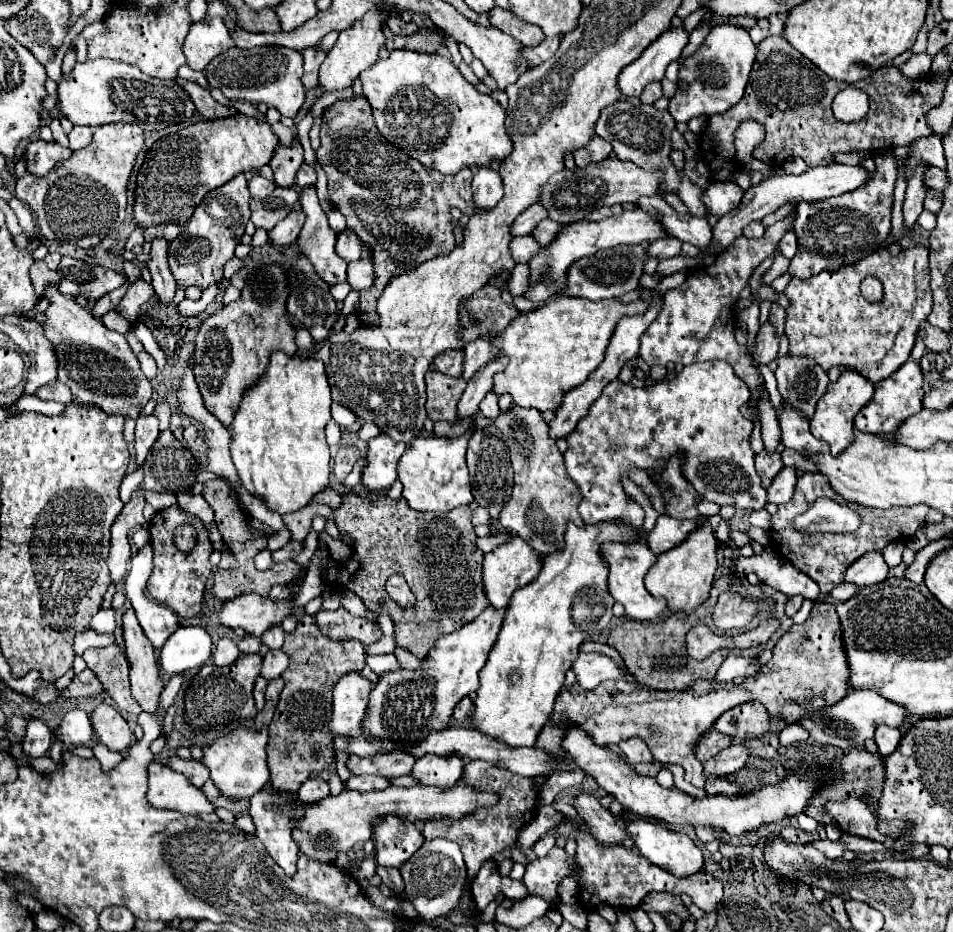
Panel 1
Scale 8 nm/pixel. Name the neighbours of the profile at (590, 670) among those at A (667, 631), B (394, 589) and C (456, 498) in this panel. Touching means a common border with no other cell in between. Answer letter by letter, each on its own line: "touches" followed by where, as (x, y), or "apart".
A: touches (627, 668)
B: apart
C: apart

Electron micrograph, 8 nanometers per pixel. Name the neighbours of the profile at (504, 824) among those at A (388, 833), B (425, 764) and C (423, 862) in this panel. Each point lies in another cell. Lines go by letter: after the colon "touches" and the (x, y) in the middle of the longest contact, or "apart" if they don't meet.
A: touches (422, 833)
B: touches (462, 771)
C: touches (459, 849)

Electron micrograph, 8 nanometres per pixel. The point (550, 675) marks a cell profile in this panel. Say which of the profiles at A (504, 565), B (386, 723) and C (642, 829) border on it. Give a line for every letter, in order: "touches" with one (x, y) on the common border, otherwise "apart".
A: touches (527, 583)
B: touches (491, 649)
C: apart

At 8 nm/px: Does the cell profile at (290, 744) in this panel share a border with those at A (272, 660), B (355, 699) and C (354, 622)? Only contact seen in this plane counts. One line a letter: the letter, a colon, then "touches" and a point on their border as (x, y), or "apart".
A: touches (289, 660)
B: touches (332, 700)
C: touches (333, 638)

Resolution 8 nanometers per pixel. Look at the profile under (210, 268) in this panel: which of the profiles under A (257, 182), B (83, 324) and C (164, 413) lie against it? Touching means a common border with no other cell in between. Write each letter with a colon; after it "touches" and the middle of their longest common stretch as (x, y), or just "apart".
A: touches (248, 188)
B: apart
C: apart

